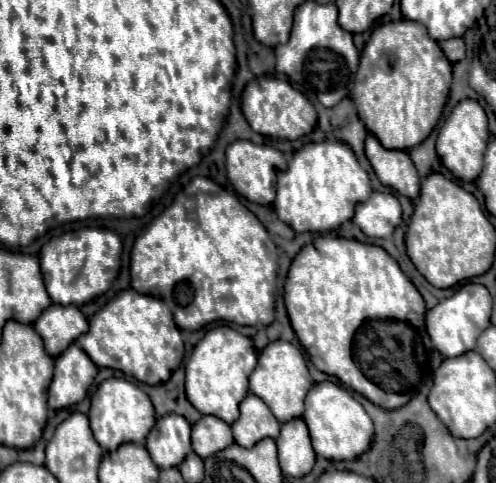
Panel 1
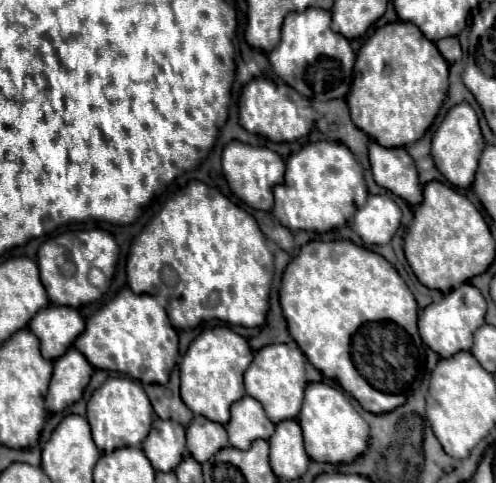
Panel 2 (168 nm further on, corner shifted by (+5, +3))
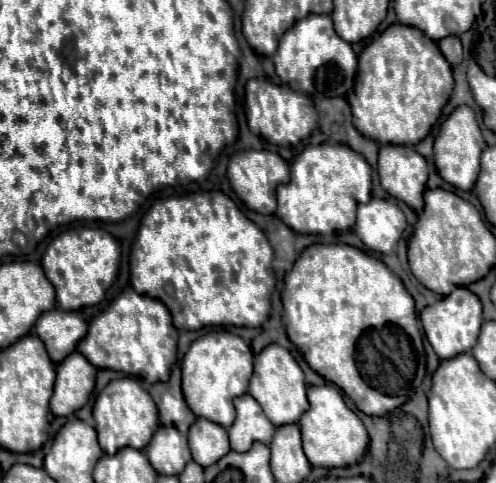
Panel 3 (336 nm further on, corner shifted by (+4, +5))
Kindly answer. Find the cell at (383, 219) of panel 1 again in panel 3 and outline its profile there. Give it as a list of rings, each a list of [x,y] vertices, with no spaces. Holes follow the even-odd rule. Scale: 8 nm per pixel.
[[[370,199],[370,203],[358,205],[354,233],[370,251],[392,253],[404,229],[406,217],[396,203]]]

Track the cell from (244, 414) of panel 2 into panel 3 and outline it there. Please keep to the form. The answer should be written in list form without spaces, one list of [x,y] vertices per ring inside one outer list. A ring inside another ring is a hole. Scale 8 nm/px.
[[[242,395],[234,401],[236,407],[236,421],[228,429],[230,435],[230,447],[234,451],[248,451],[254,441],[260,441],[264,445],[270,445],[274,425],[264,417],[264,411],[260,409],[258,401],[252,395]]]

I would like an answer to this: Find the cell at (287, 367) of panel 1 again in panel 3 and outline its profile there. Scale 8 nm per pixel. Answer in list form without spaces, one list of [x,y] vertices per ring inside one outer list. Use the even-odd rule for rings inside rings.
[[[268,345],[262,349],[260,355],[254,357],[254,375],[250,379],[248,393],[260,403],[266,417],[276,427],[286,425],[286,423],[298,423],[304,409],[308,409],[304,373],[298,361],[294,359],[294,355],[280,345]]]

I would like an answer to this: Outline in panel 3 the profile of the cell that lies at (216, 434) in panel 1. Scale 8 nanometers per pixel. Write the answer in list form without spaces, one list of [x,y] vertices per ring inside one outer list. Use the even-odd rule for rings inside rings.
[[[202,417],[196,419],[194,425],[190,427],[188,445],[192,459],[202,467],[216,463],[220,457],[224,457],[230,451],[226,429]]]

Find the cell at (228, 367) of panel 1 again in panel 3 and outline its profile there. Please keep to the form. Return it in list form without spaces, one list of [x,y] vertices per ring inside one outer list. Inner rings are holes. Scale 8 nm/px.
[[[214,331],[196,339],[182,359],[182,393],[196,417],[230,427],[234,421],[234,397],[248,389],[252,377],[252,351],[244,339],[230,331]]]

